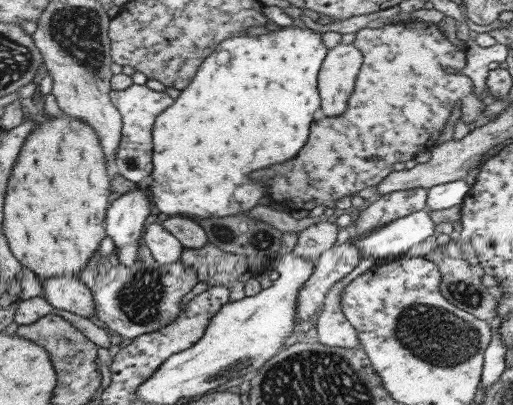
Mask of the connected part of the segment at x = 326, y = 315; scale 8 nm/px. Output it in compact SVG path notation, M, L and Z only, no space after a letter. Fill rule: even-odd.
M360 259L346 276L336 281L325 294L320 313L315 323L317 340L321 345L335 348L352 349L359 346L355 328L347 322L341 312L341 291L356 277L374 264L374 259Z

